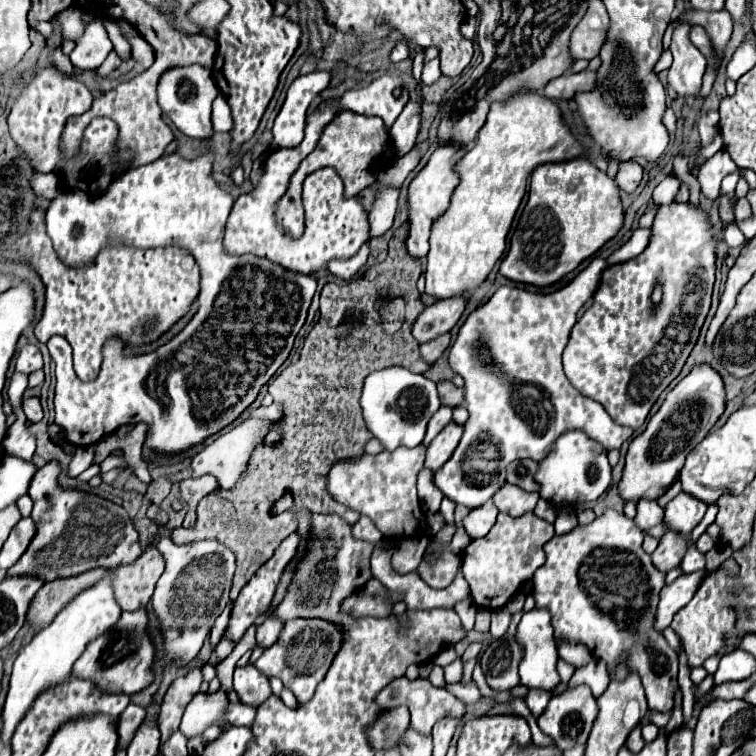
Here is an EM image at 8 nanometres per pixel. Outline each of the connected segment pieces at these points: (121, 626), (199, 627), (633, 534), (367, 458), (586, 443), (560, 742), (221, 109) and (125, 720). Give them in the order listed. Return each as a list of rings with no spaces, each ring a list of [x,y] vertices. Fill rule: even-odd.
[[[140,608],[136,612],[122,612],[122,618],[98,640],[90,642],[86,646],[84,654],[74,664],[72,674],[80,678],[90,678],[100,688],[106,686],[106,690],[112,692],[124,692],[124,694],[136,694],[152,684],[152,662],[156,656],[156,648],[148,636],[148,618],[146,608]]]
[[[156,536],[152,542],[158,544],[158,550],[164,554],[166,570],[160,576],[154,596],[152,608],[162,622],[164,642],[168,648],[168,658],[178,660],[180,666],[188,664],[204,644],[216,614],[216,608],[226,608],[228,592],[232,586],[232,576],[236,568],[236,558],[230,548],[226,548],[218,540],[200,540],[186,546],[174,544],[168,536]]]
[[[606,510],[600,518],[596,518],[588,526],[576,526],[570,534],[554,536],[546,546],[546,562],[534,574],[534,600],[536,608],[546,608],[552,616],[554,634],[558,640],[574,640],[586,644],[590,652],[604,660],[610,666],[612,678],[626,678],[628,668],[638,670],[646,700],[650,710],[670,712],[674,706],[674,690],[676,690],[676,676],[678,676],[678,656],[676,650],[668,646],[664,636],[654,630],[654,614],[658,606],[660,590],[664,588],[664,576],[660,570],[654,568],[650,554],[642,550],[644,534],[636,528],[634,520],[626,518],[616,510]],[[628,650],[630,656],[616,664],[620,654]]]
[[[422,444],[412,450],[402,448],[378,456],[364,454],[360,460],[338,462],[328,474],[328,490],[340,504],[368,516],[386,538],[400,540],[406,534],[420,534],[426,530],[426,516],[416,496],[416,478],[424,466],[424,454],[426,446]]]
[[[566,430],[566,434],[558,436],[554,446],[550,446],[546,458],[538,464],[538,472],[534,474],[534,482],[540,486],[540,498],[548,500],[554,506],[580,506],[594,502],[610,486],[610,480],[612,466],[608,464],[606,448],[600,442],[588,438],[588,434],[582,430]]]
[[[582,684],[582,686],[566,690],[564,694],[552,696],[546,710],[538,716],[538,726],[546,736],[550,736],[556,742],[556,746],[560,750],[568,750],[568,748],[572,748],[576,744],[586,744],[590,728],[592,728],[596,716],[598,716],[596,698],[592,696],[590,688],[586,684]]]
[[[218,94],[212,104],[212,124],[216,132],[230,132],[232,130],[232,114],[230,106],[226,104],[224,96]]]
[[[128,704],[128,708],[120,714],[120,722],[118,722],[118,734],[120,734],[118,746],[126,748],[130,744],[130,740],[134,738],[134,732],[144,722],[144,718],[146,718],[146,708]]]

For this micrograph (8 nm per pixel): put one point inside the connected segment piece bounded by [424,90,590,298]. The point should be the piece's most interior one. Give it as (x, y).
(527, 130)

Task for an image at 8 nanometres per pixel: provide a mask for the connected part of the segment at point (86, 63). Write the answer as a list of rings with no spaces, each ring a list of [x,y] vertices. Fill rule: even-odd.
[[[94,20],[78,38],[76,48],[70,54],[70,62],[78,70],[92,72],[106,60],[110,50],[112,50],[112,42],[108,40],[104,26],[98,20]]]

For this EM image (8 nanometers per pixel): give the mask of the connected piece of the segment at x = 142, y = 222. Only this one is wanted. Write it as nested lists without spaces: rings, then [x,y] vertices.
[[[208,148],[196,160],[184,161],[170,154],[146,166],[130,168],[116,182],[110,184],[108,192],[90,198],[80,190],[60,192],[48,206],[46,230],[66,266],[84,266],[94,254],[100,252],[102,242],[128,242],[132,246],[162,246],[178,244],[186,248],[200,264],[202,282],[198,294],[198,312],[190,324],[166,346],[158,348],[146,356],[134,356],[118,338],[110,338],[104,346],[104,362],[98,378],[94,382],[78,380],[72,368],[72,348],[70,344],[54,336],[48,342],[50,358],[56,364],[56,396],[54,396],[54,424],[62,428],[66,440],[74,446],[92,446],[104,436],[110,436],[120,426],[144,422],[148,426],[144,446],[160,456],[176,456],[200,446],[210,436],[218,434],[258,398],[260,388],[276,374],[276,370],[288,358],[296,334],[300,332],[312,296],[316,292],[316,278],[286,270],[270,260],[246,256],[230,256],[224,250],[224,228],[228,214],[234,206],[234,198],[220,190],[210,178],[212,174],[212,148]]]

